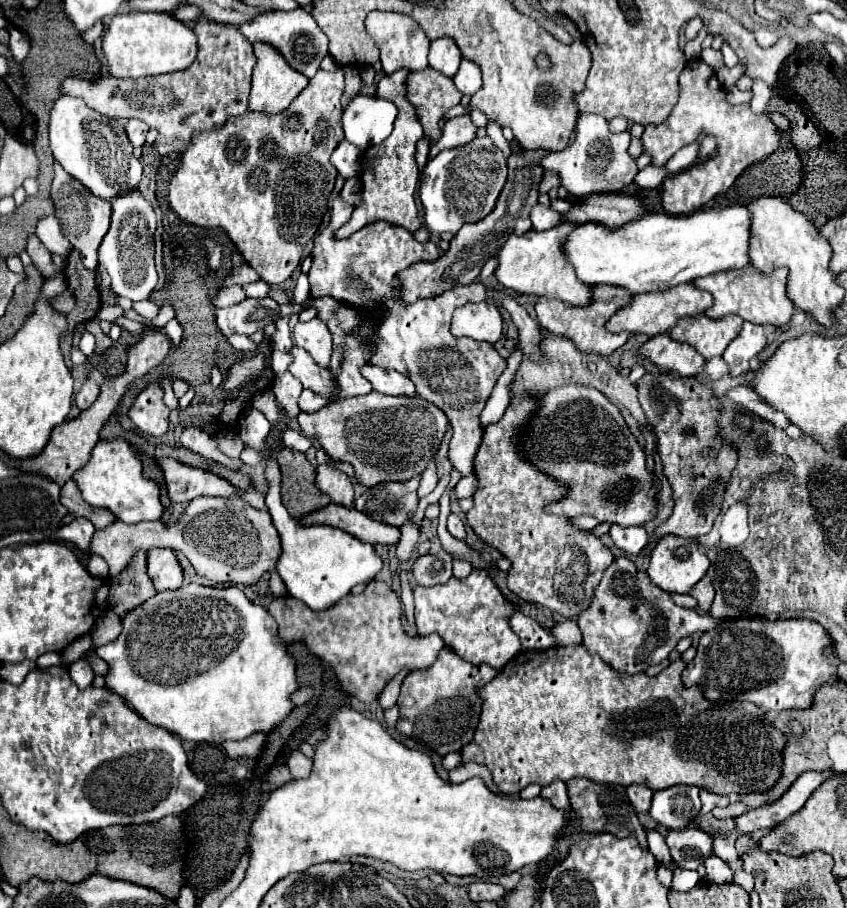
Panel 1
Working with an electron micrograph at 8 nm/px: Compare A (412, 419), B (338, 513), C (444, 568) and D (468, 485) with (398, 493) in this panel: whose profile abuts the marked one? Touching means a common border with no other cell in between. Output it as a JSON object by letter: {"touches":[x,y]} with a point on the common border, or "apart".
{"A":{"touches":[393,481]},"B":{"touches":[373,518]},"C":"apart","D":"apart"}

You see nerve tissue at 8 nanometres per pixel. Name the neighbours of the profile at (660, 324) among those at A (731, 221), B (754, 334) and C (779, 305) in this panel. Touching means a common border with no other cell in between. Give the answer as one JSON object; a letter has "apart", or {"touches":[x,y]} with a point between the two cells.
{"A":{"touches":[663,289]},"B":"apart","C":{"touches":[707,291]}}

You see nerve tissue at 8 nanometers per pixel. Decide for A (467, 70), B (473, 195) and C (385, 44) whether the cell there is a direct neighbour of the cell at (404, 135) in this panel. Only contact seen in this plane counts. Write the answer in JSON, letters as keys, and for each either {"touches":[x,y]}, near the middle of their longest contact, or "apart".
{"A":"apart","B":{"touches":[418,179]},"C":{"touches":[397,70]}}

